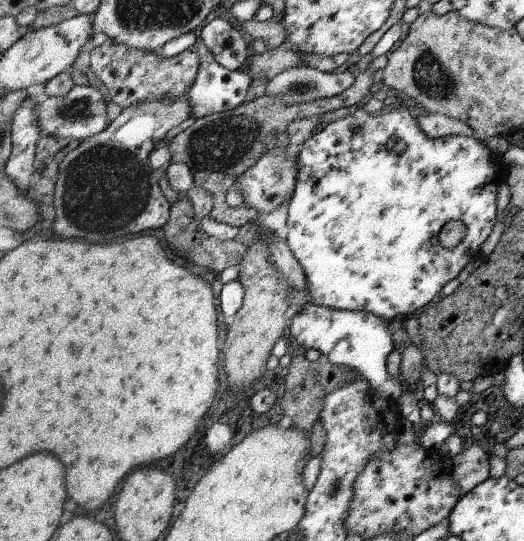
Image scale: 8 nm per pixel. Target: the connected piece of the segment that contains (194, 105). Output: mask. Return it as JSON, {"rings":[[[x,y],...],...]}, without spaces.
{"rings":[[[202,50],[202,62],[195,81],[190,86],[191,121],[211,115],[233,110],[246,99],[246,92],[252,80],[241,70],[232,71],[221,66],[209,50]]]}

